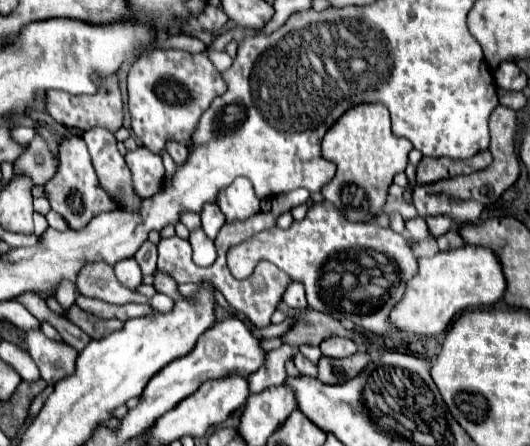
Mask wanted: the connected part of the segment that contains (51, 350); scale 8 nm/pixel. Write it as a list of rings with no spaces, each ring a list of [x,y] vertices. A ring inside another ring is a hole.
[[[40,330],[24,332],[24,338],[28,344],[28,354],[34,358],[42,378],[50,386],[54,386],[62,376],[68,376],[70,370],[74,370],[76,350],[72,346],[52,342]]]

